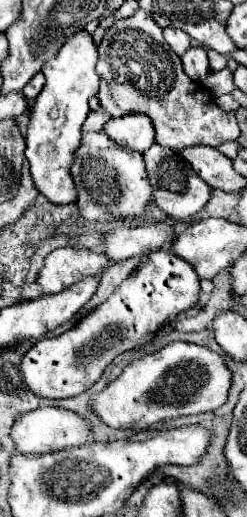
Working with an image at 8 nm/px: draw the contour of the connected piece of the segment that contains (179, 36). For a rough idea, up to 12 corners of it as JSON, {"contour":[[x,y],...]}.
{"contour":[[164,28],[170,48],[182,56],[190,36],[178,28]]}

